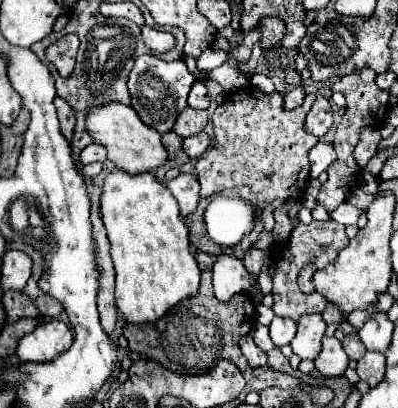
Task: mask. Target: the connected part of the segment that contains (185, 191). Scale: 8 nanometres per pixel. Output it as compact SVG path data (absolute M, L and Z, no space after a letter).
M181 173L177 179L167 181L165 187L177 199L181 217L187 217L187 215L191 215L197 209L197 203L199 203L199 181L197 181L195 175Z

